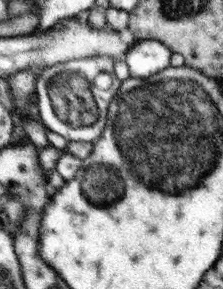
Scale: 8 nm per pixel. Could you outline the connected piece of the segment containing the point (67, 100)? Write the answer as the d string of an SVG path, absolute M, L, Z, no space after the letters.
M97 54L73 58L40 70L35 82L38 116L46 130L52 130L68 142L94 142L100 138L107 121L108 108L121 82L114 74L114 60Z

